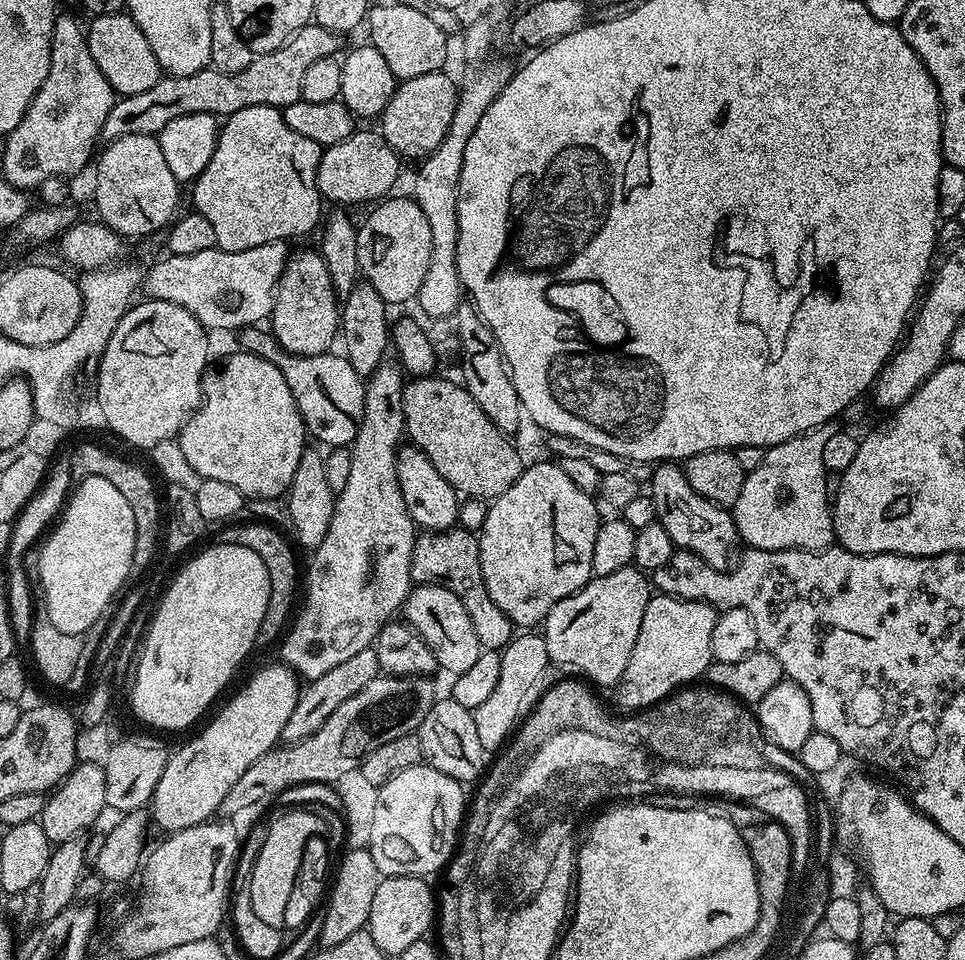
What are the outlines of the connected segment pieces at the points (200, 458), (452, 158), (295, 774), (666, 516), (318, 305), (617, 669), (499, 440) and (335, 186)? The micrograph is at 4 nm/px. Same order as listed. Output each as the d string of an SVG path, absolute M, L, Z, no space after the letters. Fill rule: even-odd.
M236 350L220 365L209 367L204 373L204 391L200 407L188 417L178 433L178 445L187 462L203 479L228 482L245 498L280 498L292 485L294 470L306 451L306 429L300 417L294 394L286 386L286 378L277 364L247 350Z
M457 99L454 118L450 122L450 130L446 130L442 146L419 161L417 167L420 169L416 172L416 185L411 195L422 214L426 214L426 222L430 222L430 266L426 266L426 278L422 278L420 292L414 300L420 303L426 315L436 320L443 316L455 317L456 309L462 303L462 285L458 274L458 182L466 142L470 142L470 134L474 134L482 114L491 104L489 100Z
M375 676L354 698L346 698L314 734L303 740L276 746L271 752L262 754L230 788L222 802L219 815L224 818L236 816L247 810L251 804L272 800L287 788L299 784L335 785L342 774L359 769L366 757L378 746L394 742L394 738L413 735L420 723L430 714L438 699L433 681L426 676ZM224 815L224 816L222 816Z
M660 462L653 468L656 469L652 472L650 495L652 505L656 511L656 520L666 530L666 534L670 534L670 538L676 544L677 549L698 554L710 566L721 570L727 569L733 563L734 557L738 552L738 548L735 548L735 544L738 544L736 523L732 520L731 511L719 504L712 504L693 490L690 482L686 482L686 474L679 463Z
M319 251L289 255L276 288L276 304L270 317L270 331L277 344L293 356L313 356L329 351L333 347L332 339L335 341L338 336L340 310L330 270L326 270L326 262Z
M635 566L614 570L614 574L593 576L586 586L582 586L582 590L562 598L562 602L551 608L548 616L542 621L542 635L549 661L553 665L561 664L564 668L573 668L576 671L573 673L587 678L593 685L619 684L626 670L626 662L630 662L630 650L634 650L634 642L638 642L642 614L646 614L646 606L653 595L649 577Z
M439 374L417 376L404 386L404 431L411 447L430 458L434 470L454 486L461 497L491 502L523 474L526 460L511 444L509 433L498 430L474 402L463 383L443 380Z
M357 130L352 133L350 138L337 144L327 145L321 151L318 162L318 190L325 201L333 200L336 203L333 205L336 206L360 204L363 200L376 202L387 197L393 191L391 188L395 186L396 179L400 176L400 163L402 163L401 157L384 141L383 135L379 131L363 132L363 130Z

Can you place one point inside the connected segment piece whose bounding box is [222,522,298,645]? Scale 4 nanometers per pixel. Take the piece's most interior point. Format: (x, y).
(269, 543)

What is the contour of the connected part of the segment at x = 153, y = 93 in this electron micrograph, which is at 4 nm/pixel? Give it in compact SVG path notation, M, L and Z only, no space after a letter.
M315 22L299 28L282 46L269 52L253 55L250 66L242 74L218 74L210 66L189 76L165 75L150 90L142 94L122 96L115 101L106 117L103 139L116 140L126 134L159 134L166 122L182 118L182 114L210 114L217 118L227 118L246 106L270 106L283 110L300 101L302 77L318 58L336 56L339 53L341 33L331 32Z

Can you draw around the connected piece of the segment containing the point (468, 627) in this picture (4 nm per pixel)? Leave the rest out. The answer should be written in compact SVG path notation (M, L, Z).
M418 584L413 587L404 600L402 616L406 623L414 629L430 646L437 665L445 668L449 674L455 674L468 669L478 659L482 651L478 642L478 634L474 634L474 626L467 616L462 602L437 584Z

